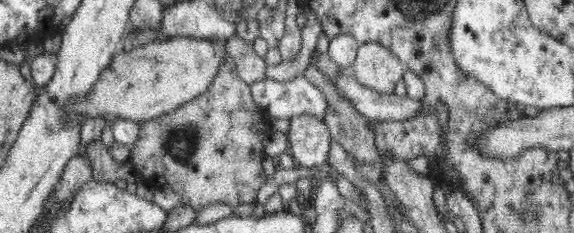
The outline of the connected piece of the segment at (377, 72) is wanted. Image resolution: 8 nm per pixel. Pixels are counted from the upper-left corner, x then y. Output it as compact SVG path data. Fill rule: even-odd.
M373 42L360 44L352 72L360 85L385 94L394 94L406 66L390 50Z

